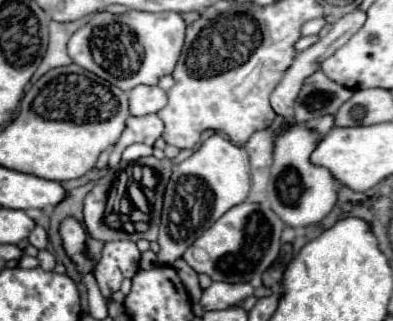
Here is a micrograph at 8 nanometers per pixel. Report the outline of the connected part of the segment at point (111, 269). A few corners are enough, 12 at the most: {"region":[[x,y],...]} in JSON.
{"region":[[134,241],[102,247],[94,277],[106,299],[138,271]]}

